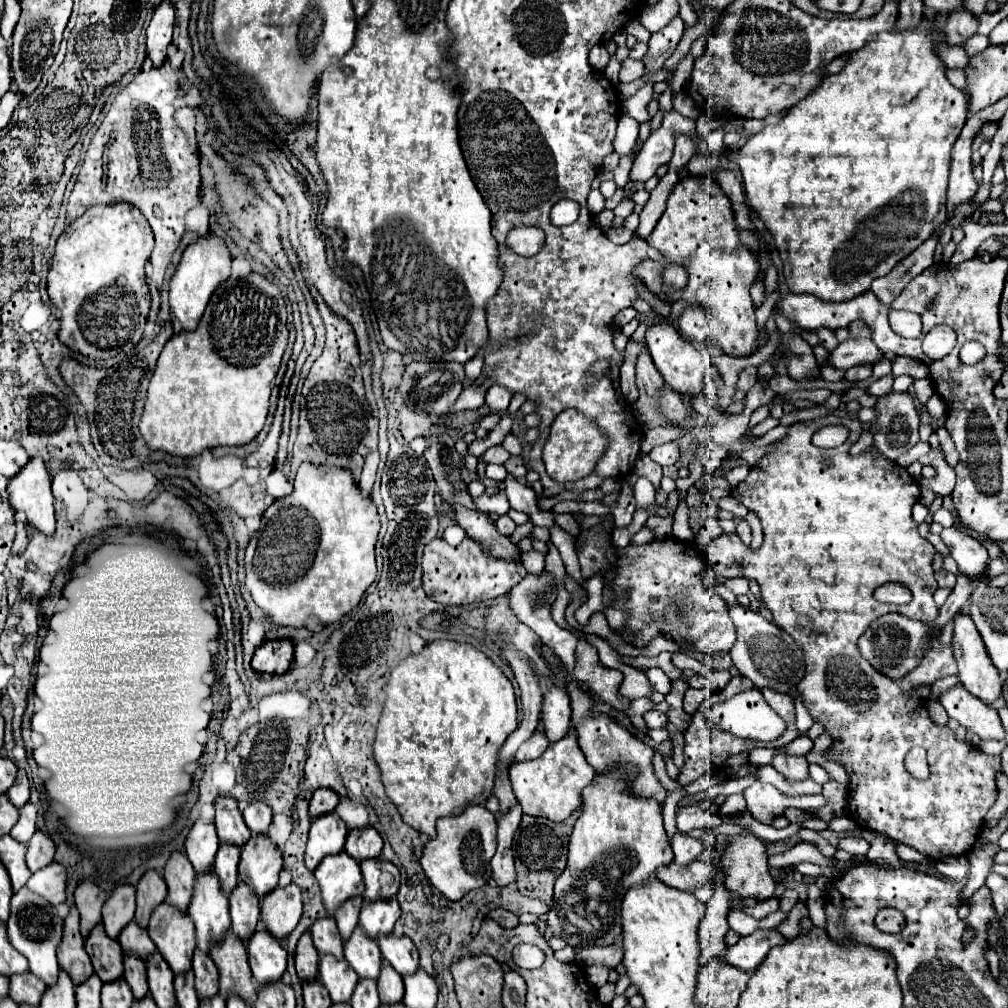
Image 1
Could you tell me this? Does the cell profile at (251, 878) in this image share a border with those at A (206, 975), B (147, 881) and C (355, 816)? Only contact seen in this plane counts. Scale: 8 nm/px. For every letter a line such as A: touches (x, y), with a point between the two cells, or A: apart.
A: apart
B: apart
C: apart

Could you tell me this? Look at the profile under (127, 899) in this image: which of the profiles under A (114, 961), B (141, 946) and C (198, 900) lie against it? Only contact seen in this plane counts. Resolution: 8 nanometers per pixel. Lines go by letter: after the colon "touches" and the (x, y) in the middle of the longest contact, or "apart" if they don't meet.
A: touches (108, 932)
B: touches (123, 928)
C: apart

